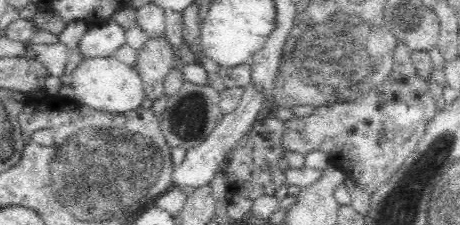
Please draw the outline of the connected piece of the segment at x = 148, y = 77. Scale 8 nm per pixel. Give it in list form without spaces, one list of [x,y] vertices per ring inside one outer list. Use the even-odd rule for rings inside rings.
[[[165,34],[161,37],[149,38],[142,47],[142,50],[137,51],[137,61],[133,67],[138,71],[138,74],[142,79],[144,95],[146,95],[146,98],[150,98],[154,101],[162,96],[164,80],[166,80],[166,76],[173,65],[174,51],[172,51],[172,46]]]

